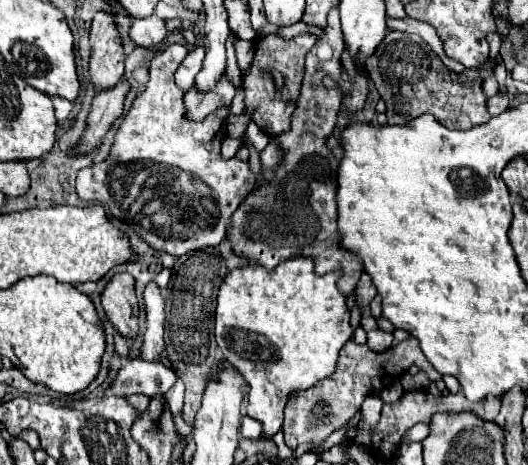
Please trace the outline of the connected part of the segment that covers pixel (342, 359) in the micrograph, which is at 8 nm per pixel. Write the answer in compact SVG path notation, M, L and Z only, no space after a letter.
M408 337L400 345L390 347L382 353L372 351L368 345L358 345L352 339L346 341L344 347L340 349L340 355L336 361L336 371L330 377L322 379L318 385L310 387L308 391L298 393L294 399L288 401L288 405L284 409L286 445L290 449L296 449L302 443L320 447L328 439L330 433L344 429L350 423L350 419L358 413L366 395L382 393L382 389L388 389L390 385L394 385L414 363L418 367L426 367L426 375L432 381L442 379L442 375L426 361L426 357L422 357L422 349L420 349L418 341L414 341L414 337Z

